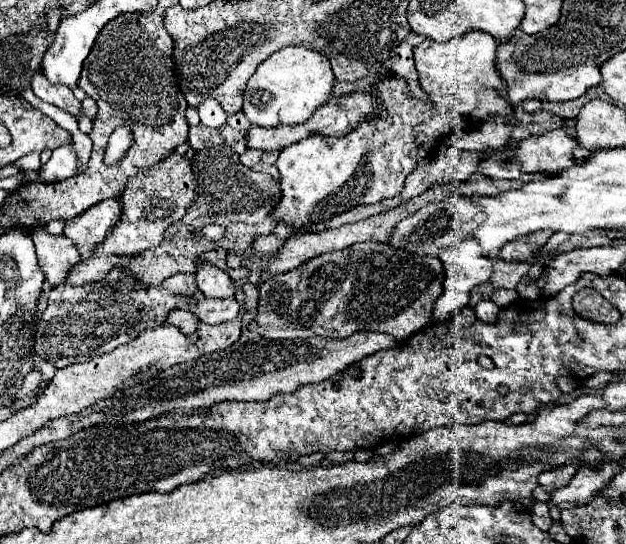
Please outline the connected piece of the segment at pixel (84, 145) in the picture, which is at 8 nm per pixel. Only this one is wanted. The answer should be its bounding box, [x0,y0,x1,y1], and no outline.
[72,127,92,173]

